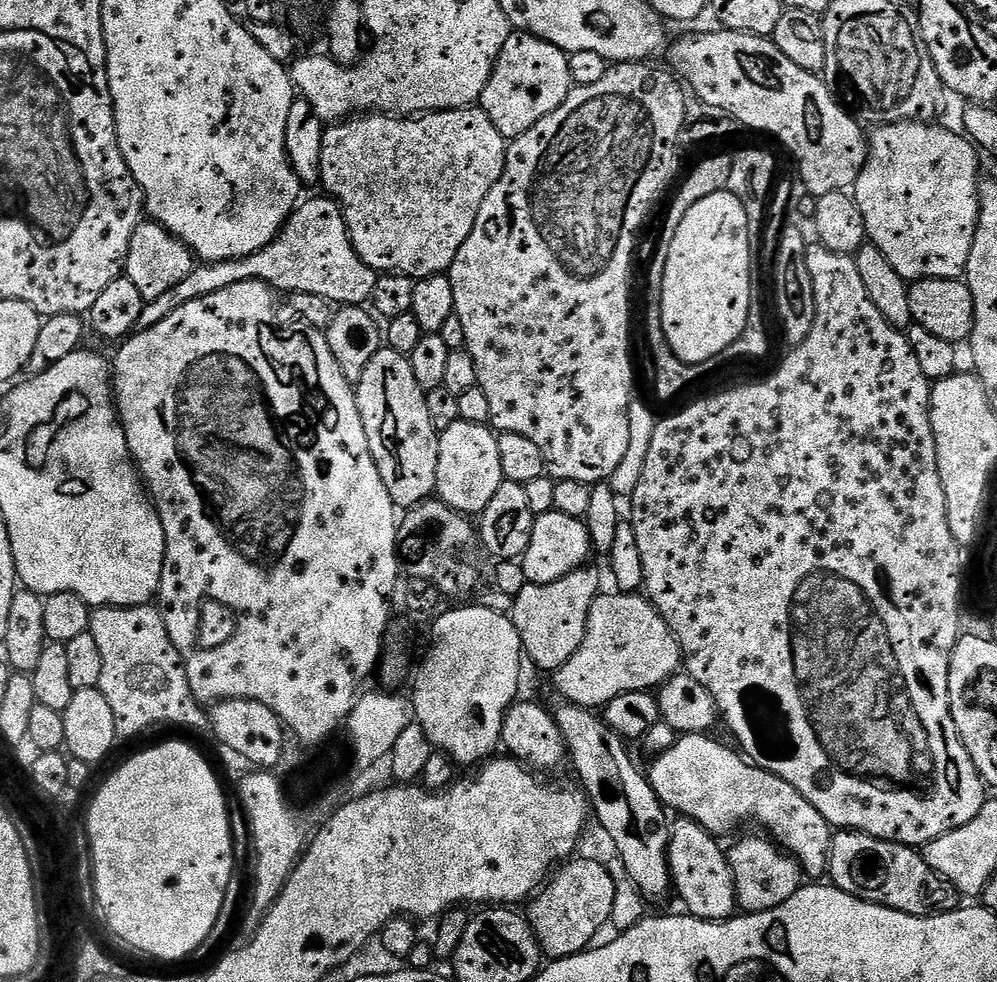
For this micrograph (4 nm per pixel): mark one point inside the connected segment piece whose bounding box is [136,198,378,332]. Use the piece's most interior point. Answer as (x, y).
(313, 254)

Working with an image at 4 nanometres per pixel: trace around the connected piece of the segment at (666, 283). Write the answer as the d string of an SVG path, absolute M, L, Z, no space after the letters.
M727 190L710 194L702 202L686 210L678 230L674 230L674 242L666 258L666 274L662 278L661 316L662 330L670 350L688 364L705 364L720 358L724 351L742 334L750 314L752 291L752 252L750 230L746 222L746 206Z

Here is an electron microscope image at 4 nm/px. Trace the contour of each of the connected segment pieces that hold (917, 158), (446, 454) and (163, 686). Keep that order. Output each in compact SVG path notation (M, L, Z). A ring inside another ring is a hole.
M907 120L897 124L881 124L871 129L868 136L868 157L864 163L864 168L860 172L854 185L854 195L858 202L858 210L862 210L862 218L866 218L866 230L868 240L882 254L886 254L890 266L902 274L902 278L909 282L918 280L929 280L930 278L946 278L947 280L958 280L963 277L966 270L966 262L970 258L970 246L974 246L974 234L978 226L978 214L980 213L980 156L975 144L967 136L959 131L951 132L948 128L939 128L941 125L936 122L921 122L919 120Z
M459 420L450 430L439 433L438 478L435 495L455 512L472 518L490 506L498 486L502 486L502 457L498 455L498 435L488 424Z
M140 604L136 608L97 608L88 631L94 634L102 654L99 689L106 702L110 702L110 710L114 710L117 737L136 736L155 724L209 727L205 709L192 696L184 658L170 642L170 634L166 634L159 607Z

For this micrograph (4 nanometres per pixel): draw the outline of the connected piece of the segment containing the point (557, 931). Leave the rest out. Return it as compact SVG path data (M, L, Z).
M569 858L559 865L526 904L528 925L534 930L541 953L549 961L588 951L593 947L592 939L610 924L615 888L607 863L576 859Z

